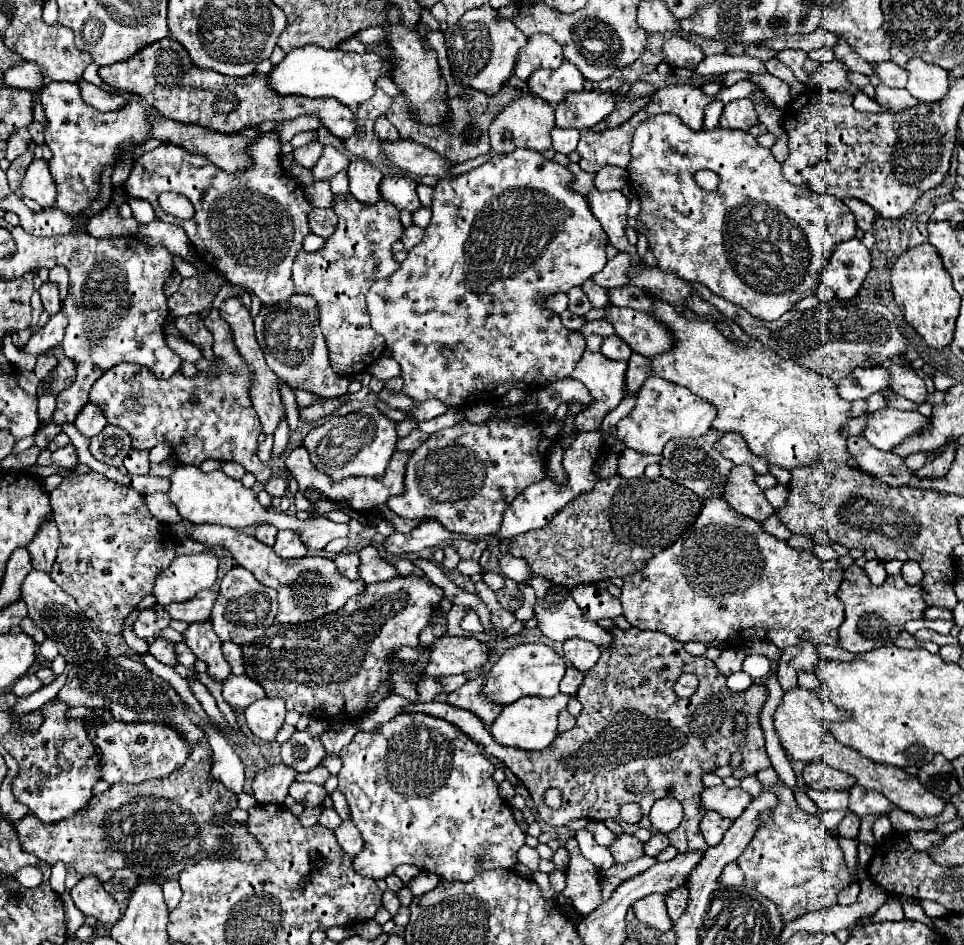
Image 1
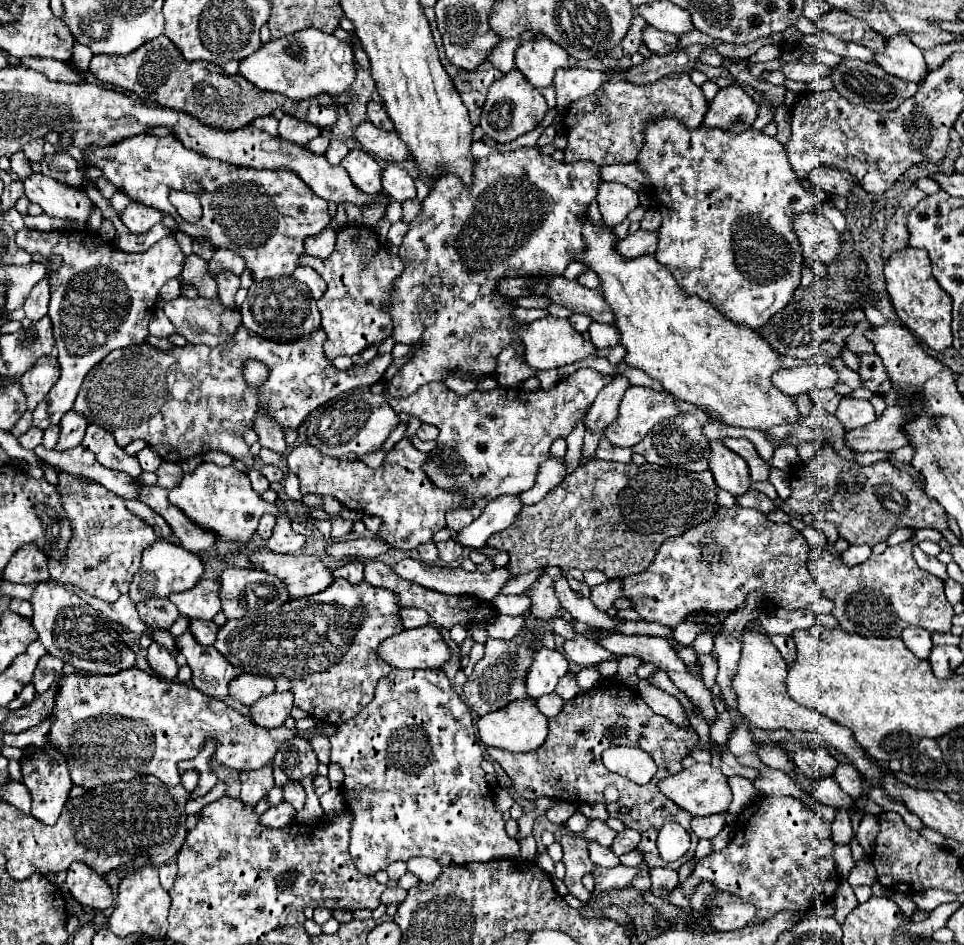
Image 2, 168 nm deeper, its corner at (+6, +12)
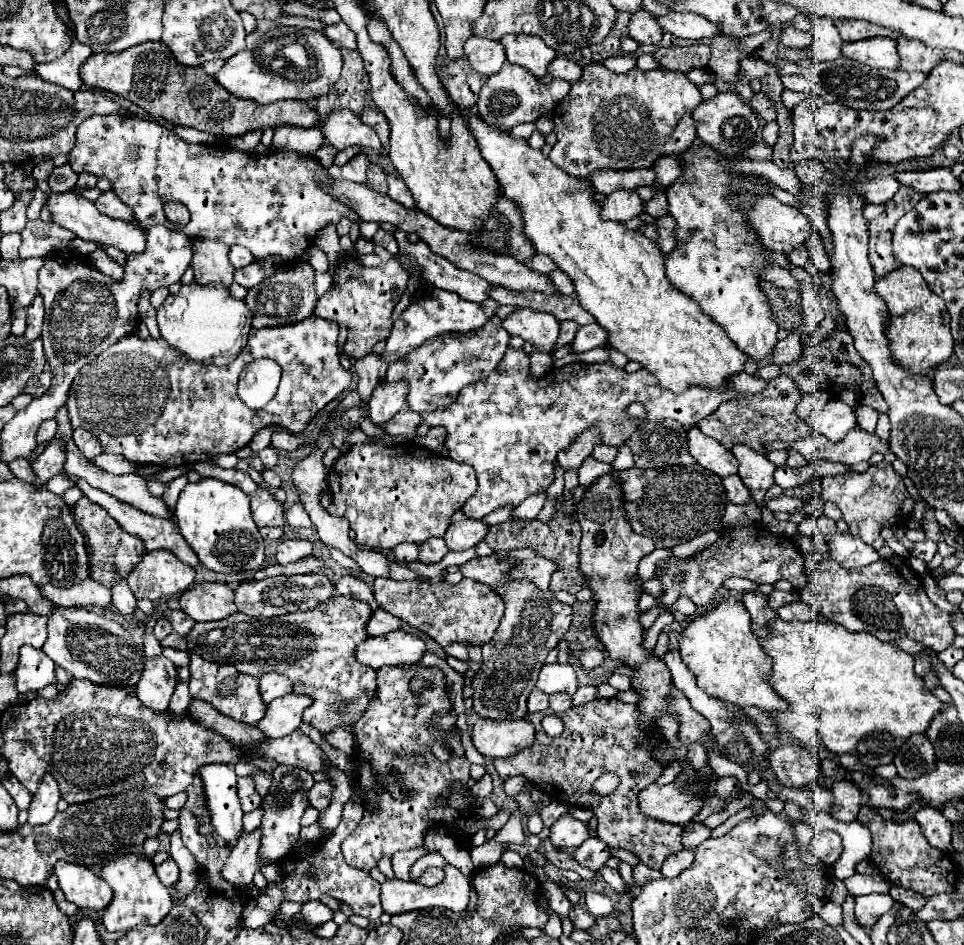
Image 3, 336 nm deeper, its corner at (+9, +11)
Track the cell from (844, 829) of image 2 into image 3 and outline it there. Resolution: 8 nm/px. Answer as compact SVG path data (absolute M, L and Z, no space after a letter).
M830 830L820 832L812 840L812 852L820 862L832 866L842 854L842 838Z

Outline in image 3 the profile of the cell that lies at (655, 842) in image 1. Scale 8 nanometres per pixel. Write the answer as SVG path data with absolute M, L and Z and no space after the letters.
M594 836L594 838L588 838L580 848L576 848L574 856L578 858L580 864L586 864L588 868L594 868L594 872L596 872L610 858L608 850L610 850L610 846Z

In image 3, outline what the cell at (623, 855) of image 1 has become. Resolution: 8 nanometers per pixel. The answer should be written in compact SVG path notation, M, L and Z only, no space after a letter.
M568 814L560 816L550 828L550 842L558 850L574 850L588 838L588 826Z

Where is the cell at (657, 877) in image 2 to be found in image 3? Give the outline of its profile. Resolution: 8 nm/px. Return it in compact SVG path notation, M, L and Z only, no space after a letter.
M636 864L632 868L632 876L634 876L634 882L636 886L644 886L648 880L656 880L656 878L662 878L662 872L660 870L654 870L654 868L648 868L646 864Z

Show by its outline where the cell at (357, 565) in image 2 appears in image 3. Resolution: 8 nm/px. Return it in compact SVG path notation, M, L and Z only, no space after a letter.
M342 576L338 582L336 582L336 590L338 594L342 596L350 596L354 600L362 600L366 604L370 604L372 612L378 610L378 604L374 604L374 596L372 596L372 590L368 588L368 584L358 578L358 576Z

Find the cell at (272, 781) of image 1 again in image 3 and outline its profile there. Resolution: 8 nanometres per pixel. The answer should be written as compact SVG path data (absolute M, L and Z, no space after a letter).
M250 776L238 778L238 798L240 798L240 804L242 804L244 812L252 812L252 810L256 810L260 806L262 798L254 790L254 780Z

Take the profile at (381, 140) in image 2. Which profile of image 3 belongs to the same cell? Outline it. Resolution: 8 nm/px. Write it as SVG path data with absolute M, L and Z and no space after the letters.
M348 108L330 112L324 122L320 120L320 130L324 132L324 138L338 150L346 146L364 146L372 150L382 148L378 134L370 126L362 124L362 120Z

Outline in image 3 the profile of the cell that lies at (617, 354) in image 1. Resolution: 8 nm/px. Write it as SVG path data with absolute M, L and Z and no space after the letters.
M600 324L580 326L574 340L572 340L572 352L586 352L586 350L598 348L606 342L608 342L608 334Z

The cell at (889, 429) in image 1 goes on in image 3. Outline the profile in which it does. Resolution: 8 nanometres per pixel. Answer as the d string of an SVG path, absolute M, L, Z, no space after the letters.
M830 400L820 412L814 412L806 418L806 424L820 436L826 436L834 444L844 438L856 426L856 414L842 400Z

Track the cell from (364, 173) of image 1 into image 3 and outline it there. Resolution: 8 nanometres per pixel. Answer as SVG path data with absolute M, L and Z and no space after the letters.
M364 154L354 156L348 164L344 166L330 166L328 174L336 180L350 180L350 182L366 182L366 172L368 172L368 158Z

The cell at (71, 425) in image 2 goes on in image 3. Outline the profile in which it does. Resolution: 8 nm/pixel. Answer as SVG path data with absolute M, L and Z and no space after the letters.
M52 440L48 444L48 448L32 462L32 470L34 470L34 476L36 476L34 488L40 490L52 476L60 474L62 472L62 466L64 466L64 460L66 460L64 442Z

